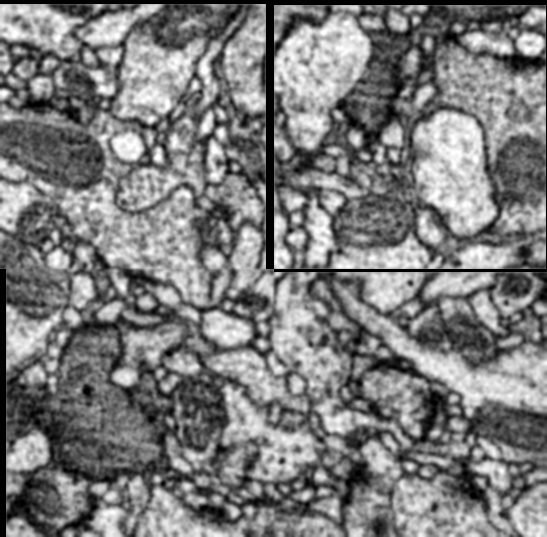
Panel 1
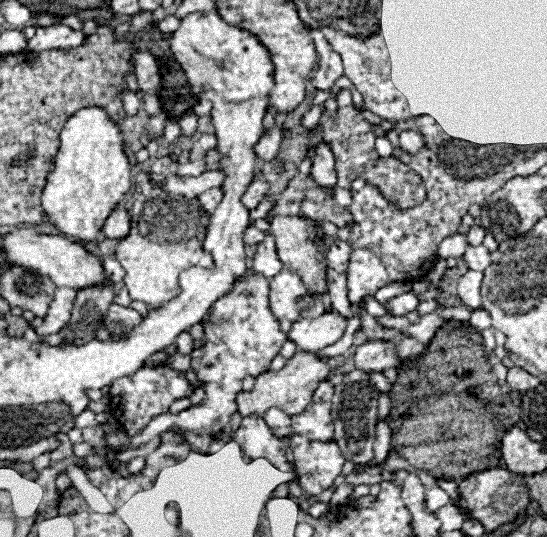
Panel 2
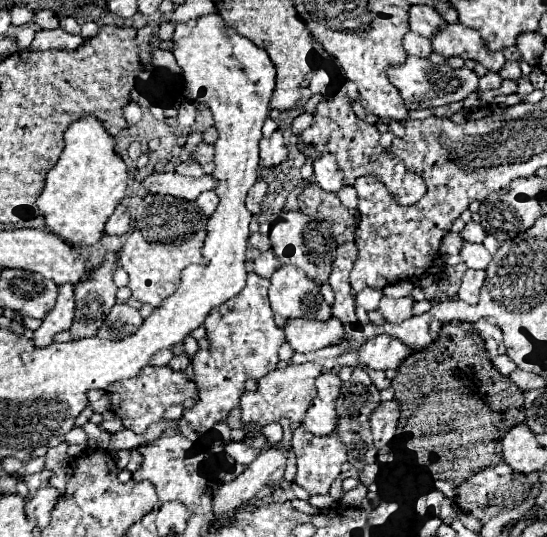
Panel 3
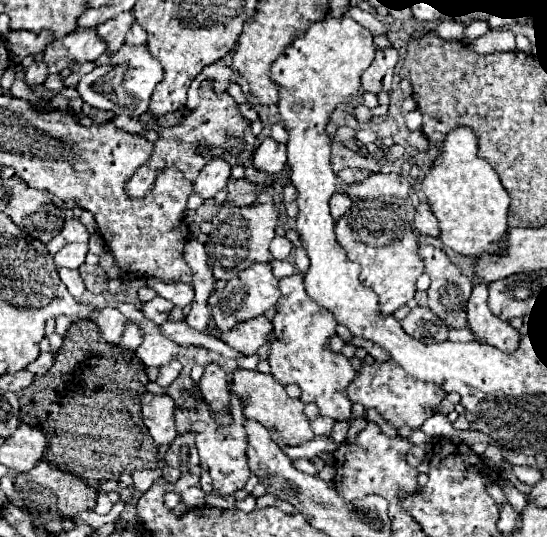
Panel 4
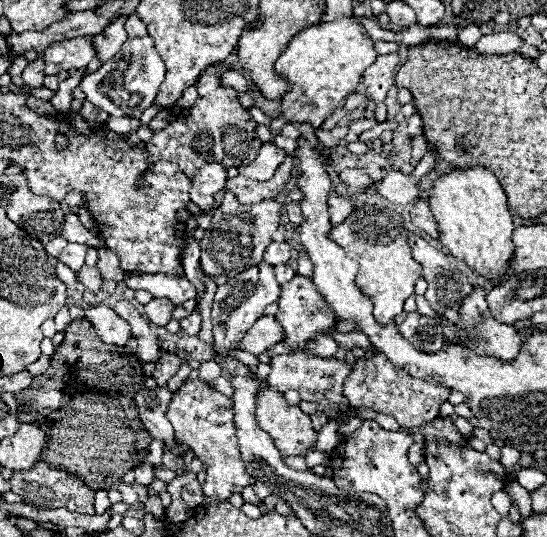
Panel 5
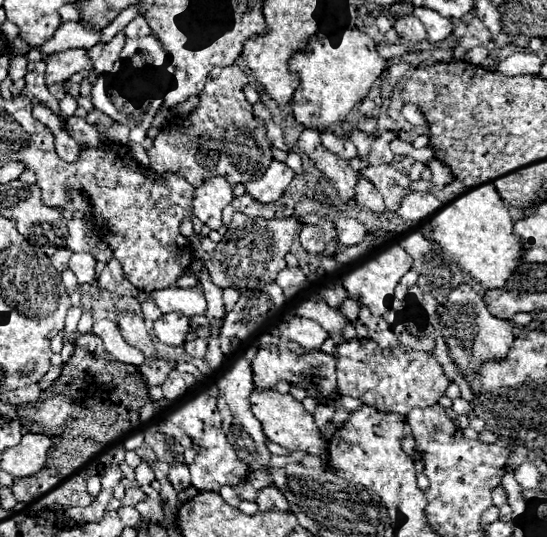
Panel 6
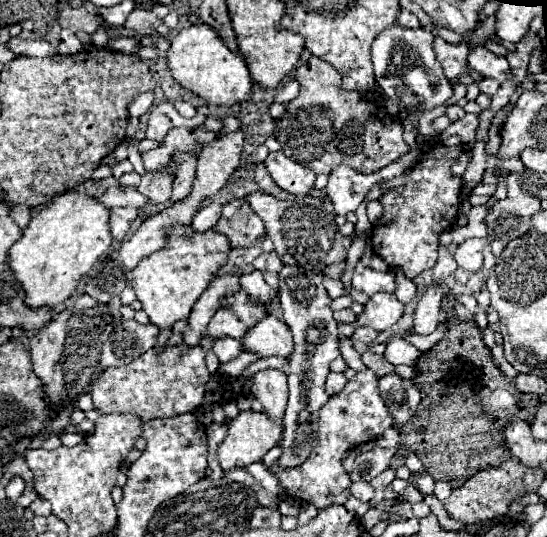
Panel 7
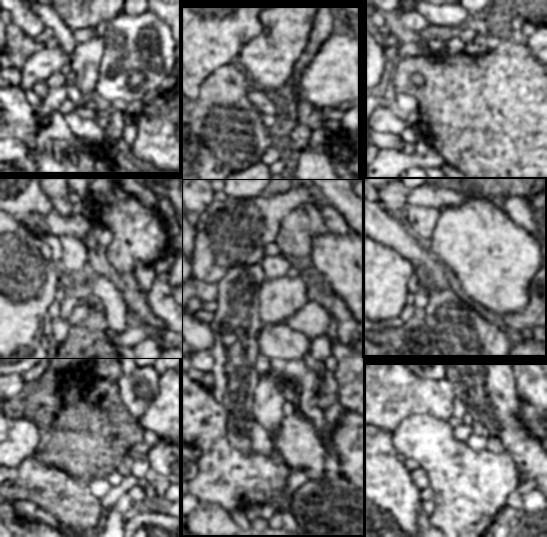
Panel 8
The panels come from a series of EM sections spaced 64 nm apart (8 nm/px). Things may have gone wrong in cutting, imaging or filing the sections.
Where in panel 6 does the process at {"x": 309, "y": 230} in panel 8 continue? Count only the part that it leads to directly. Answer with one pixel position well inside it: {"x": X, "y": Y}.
{"x": 318, "y": 236}

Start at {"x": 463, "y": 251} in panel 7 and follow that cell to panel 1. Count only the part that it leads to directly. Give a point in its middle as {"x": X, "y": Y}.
{"x": 59, "y": 261}

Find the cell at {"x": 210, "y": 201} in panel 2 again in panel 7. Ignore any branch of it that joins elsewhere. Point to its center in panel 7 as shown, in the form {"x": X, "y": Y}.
{"x": 205, "y": 220}

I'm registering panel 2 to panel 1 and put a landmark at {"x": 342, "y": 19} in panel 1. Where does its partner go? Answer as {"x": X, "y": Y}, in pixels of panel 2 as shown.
{"x": 202, "y": 14}

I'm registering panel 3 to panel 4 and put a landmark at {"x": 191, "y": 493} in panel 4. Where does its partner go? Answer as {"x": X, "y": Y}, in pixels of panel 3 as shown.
{"x": 355, "y": 493}

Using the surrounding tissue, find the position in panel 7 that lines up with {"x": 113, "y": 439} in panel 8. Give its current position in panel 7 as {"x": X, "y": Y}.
{"x": 429, "y": 438}

